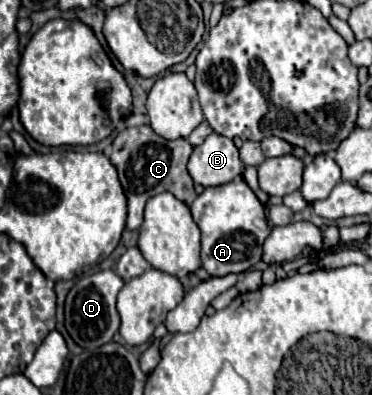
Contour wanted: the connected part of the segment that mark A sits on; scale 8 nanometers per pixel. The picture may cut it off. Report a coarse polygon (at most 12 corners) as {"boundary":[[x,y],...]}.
{"boundary":[[242,177],[190,205],[212,277],[262,261],[272,225]]}

